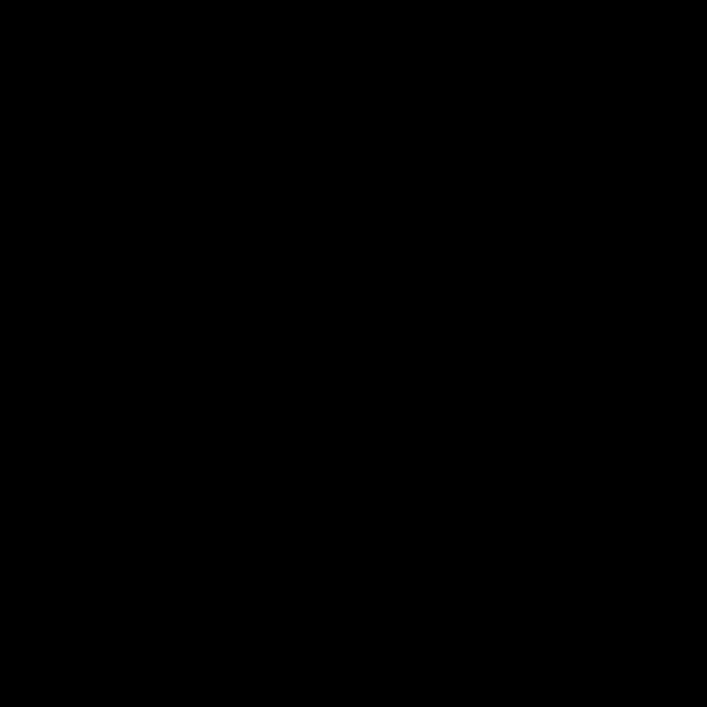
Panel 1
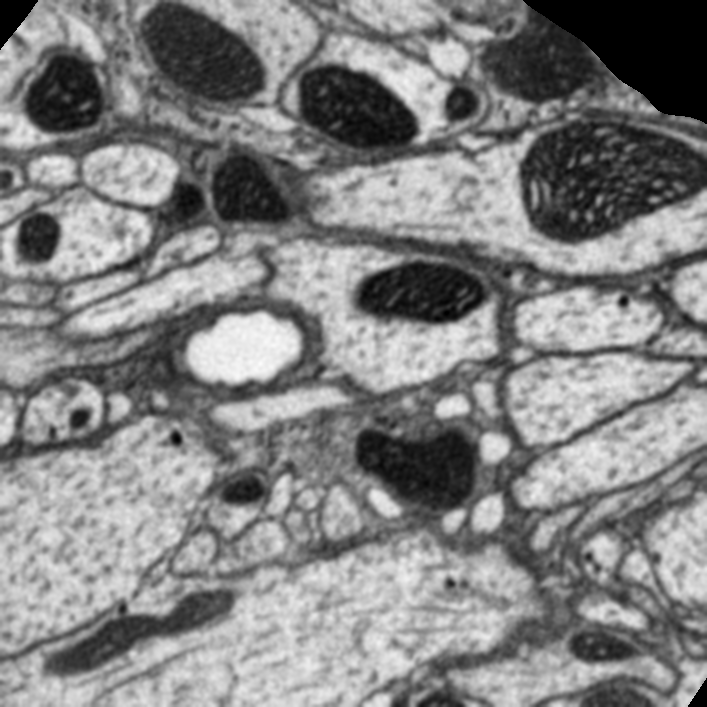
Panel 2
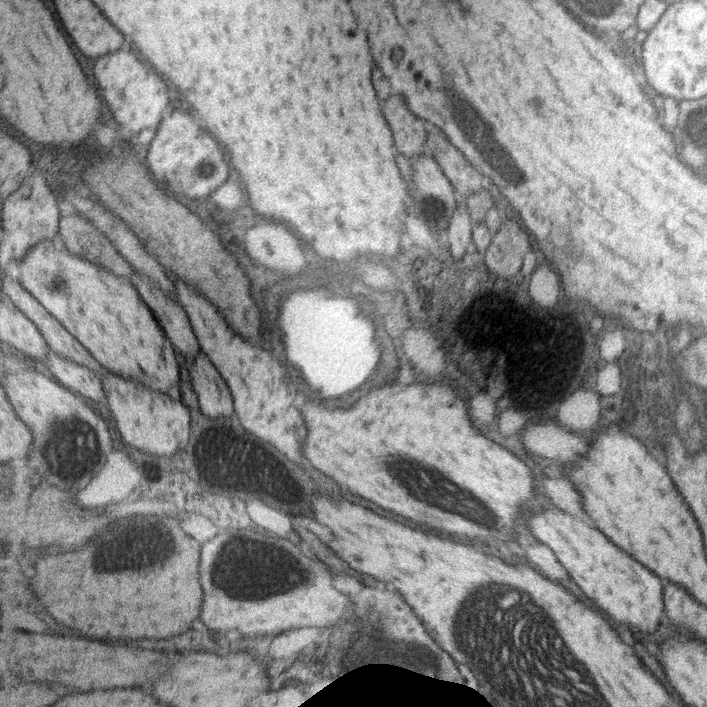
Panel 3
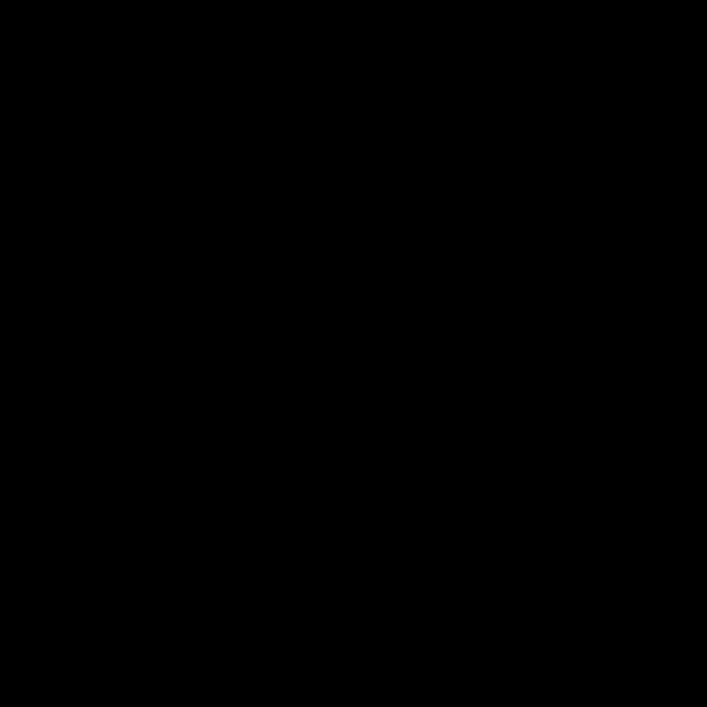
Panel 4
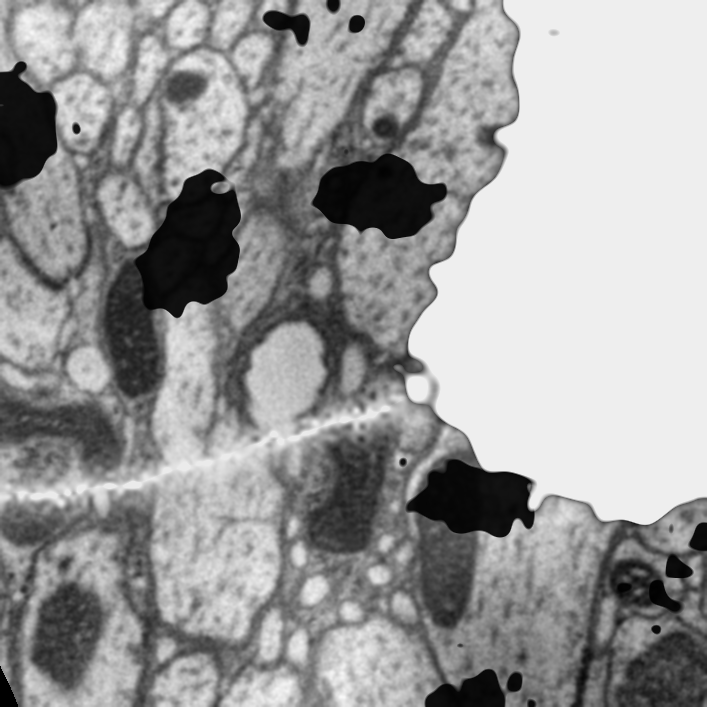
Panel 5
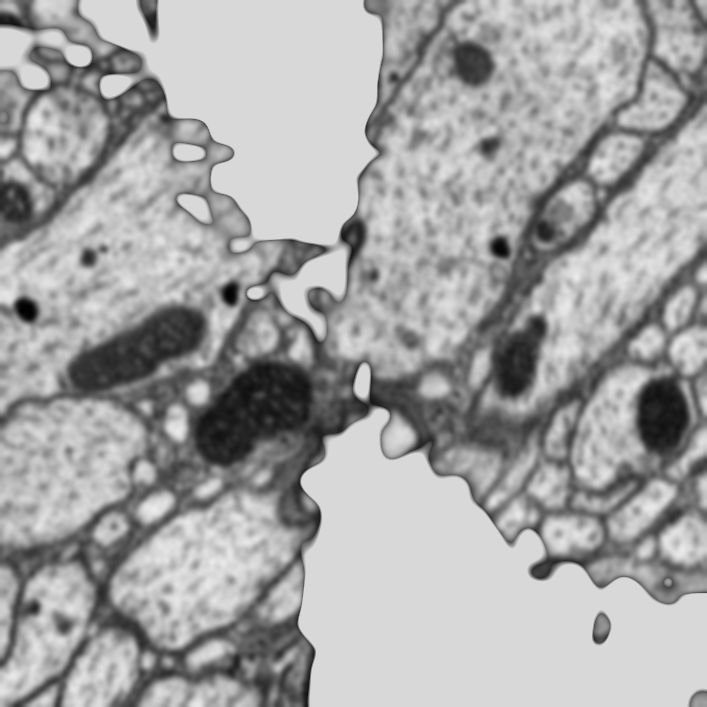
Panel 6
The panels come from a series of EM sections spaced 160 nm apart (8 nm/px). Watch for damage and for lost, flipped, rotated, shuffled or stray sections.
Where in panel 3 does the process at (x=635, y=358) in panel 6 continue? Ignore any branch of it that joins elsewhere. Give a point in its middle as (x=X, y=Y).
(x=29, y=215)

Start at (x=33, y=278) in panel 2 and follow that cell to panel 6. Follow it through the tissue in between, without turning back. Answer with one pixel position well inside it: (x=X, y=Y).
(x=637, y=416)

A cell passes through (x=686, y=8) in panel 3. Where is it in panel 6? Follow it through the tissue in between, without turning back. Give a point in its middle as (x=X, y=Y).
(x=64, y=132)

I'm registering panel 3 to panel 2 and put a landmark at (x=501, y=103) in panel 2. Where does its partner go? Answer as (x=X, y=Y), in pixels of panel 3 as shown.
(x=404, y=637)

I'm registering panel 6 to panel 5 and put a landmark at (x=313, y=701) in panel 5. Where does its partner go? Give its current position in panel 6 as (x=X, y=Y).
(x=59, y=525)

